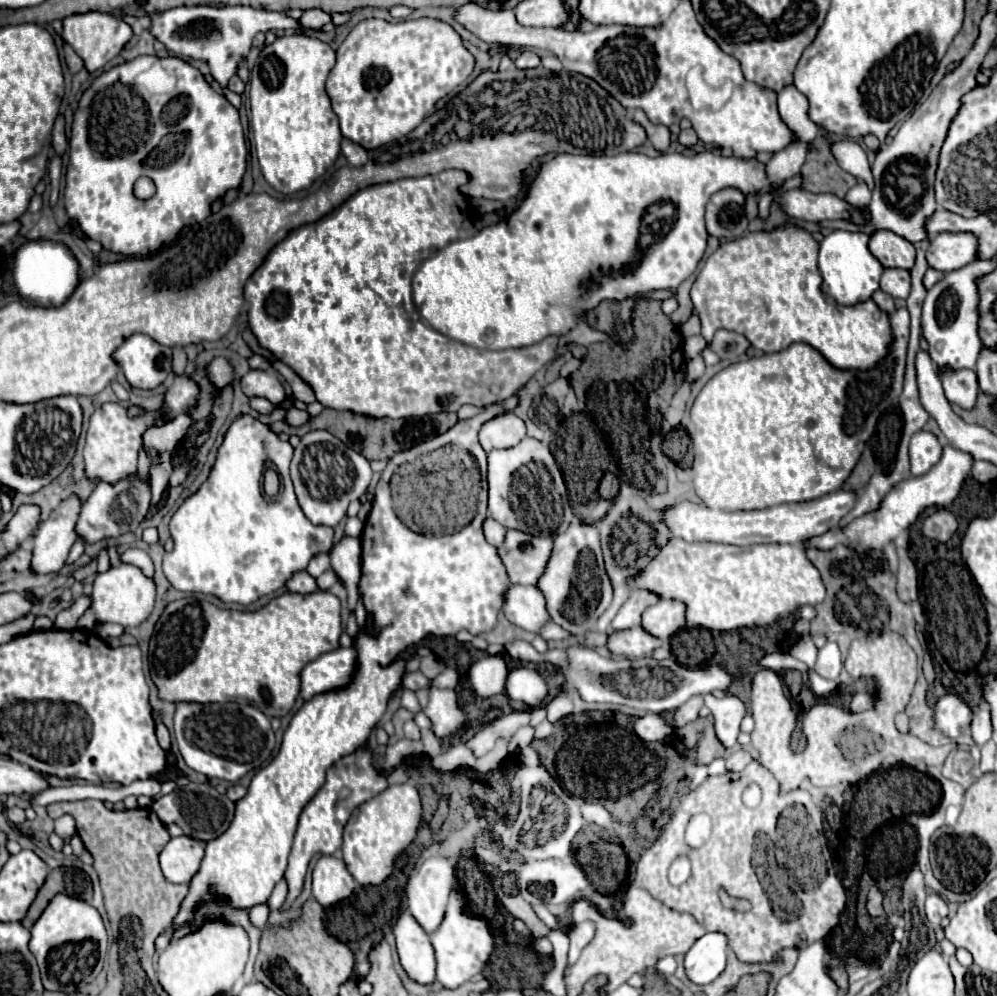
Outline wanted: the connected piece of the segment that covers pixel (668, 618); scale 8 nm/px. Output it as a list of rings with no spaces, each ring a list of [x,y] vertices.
[[[660,599],[642,613],[642,627],[658,639],[668,639],[684,627],[684,605],[680,601]]]

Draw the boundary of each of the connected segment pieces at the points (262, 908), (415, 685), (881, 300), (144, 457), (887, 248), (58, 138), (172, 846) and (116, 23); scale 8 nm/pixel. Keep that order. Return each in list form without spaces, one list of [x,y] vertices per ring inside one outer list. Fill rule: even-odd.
[[[260,903],[260,905],[254,905],[254,907],[250,909],[250,919],[252,919],[252,923],[258,925],[260,929],[266,925],[268,917],[270,917],[270,907],[268,907],[268,903]]]
[[[414,671],[414,673],[406,673],[406,675],[404,675],[402,685],[404,685],[406,689],[416,691],[416,689],[420,689],[420,687],[426,687],[426,685],[428,685],[428,679],[426,679],[420,671]]]
[[[876,291],[876,293],[872,295],[872,299],[874,299],[874,303],[876,303],[882,311],[886,311],[886,313],[894,313],[894,311],[896,311],[894,299],[892,299],[890,295],[886,295],[884,291]]]
[[[142,447],[142,451],[140,451],[140,455],[138,455],[138,469],[140,469],[140,475],[144,477],[144,475],[148,475],[148,471],[150,471],[150,467],[152,467],[152,457],[150,457],[150,451],[146,449],[146,447]]]
[[[876,231],[870,235],[870,251],[884,267],[912,269],[914,245],[892,231]]]
[[[58,117],[56,119],[56,125],[54,125],[54,131],[52,131],[52,147],[56,151],[56,155],[64,155],[66,147],[68,147],[68,139],[64,135],[64,119]]]
[[[180,835],[172,837],[160,853],[160,867],[170,883],[190,883],[204,857],[204,843]]]
[[[88,11],[88,13],[76,13],[62,19],[62,39],[84,59],[84,65],[88,71],[96,71],[102,65],[106,65],[112,57],[116,57],[124,45],[134,37],[132,27],[110,13],[100,11]]]

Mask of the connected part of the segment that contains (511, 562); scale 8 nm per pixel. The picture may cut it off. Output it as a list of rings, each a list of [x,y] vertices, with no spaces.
[[[508,529],[498,555],[508,571],[508,579],[520,585],[534,585],[542,575],[552,551],[552,539],[526,535],[522,531]]]

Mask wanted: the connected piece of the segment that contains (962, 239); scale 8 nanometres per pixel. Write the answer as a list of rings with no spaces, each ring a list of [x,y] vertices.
[[[938,233],[926,251],[926,261],[942,273],[956,271],[976,259],[978,243],[970,233]]]

